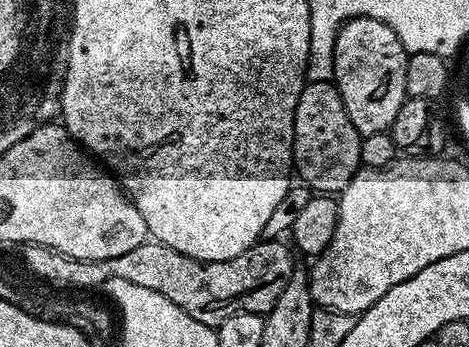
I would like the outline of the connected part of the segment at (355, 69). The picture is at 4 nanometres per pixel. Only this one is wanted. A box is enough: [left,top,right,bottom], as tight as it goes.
[331,17,410,138]

